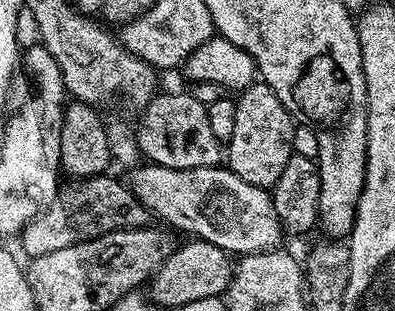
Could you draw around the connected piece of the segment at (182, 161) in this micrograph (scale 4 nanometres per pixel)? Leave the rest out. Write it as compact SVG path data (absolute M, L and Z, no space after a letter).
M189 91L162 95L155 95L137 121L136 135L141 155L151 164L168 166L176 170L219 167L224 160L224 144L212 131L206 105Z

